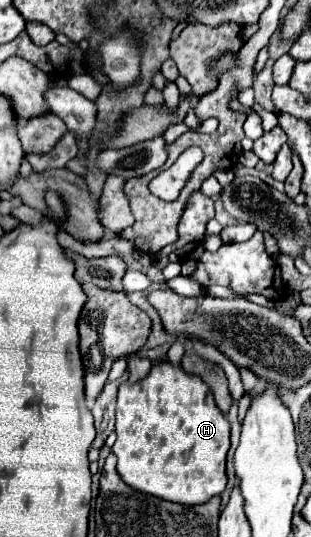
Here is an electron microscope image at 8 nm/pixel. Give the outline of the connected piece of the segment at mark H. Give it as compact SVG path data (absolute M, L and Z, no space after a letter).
M131 354L127 362L129 370L135 370L139 378L145 378L137 382L127 380L117 392L117 440L111 450L117 456L117 472L121 478L135 490L183 506L205 504L213 496L221 494L227 486L225 456L229 450L229 422L215 406L207 384L199 376L191 376L189 372L183 372L181 366L169 362L153 362L151 366L151 360L139 354Z

